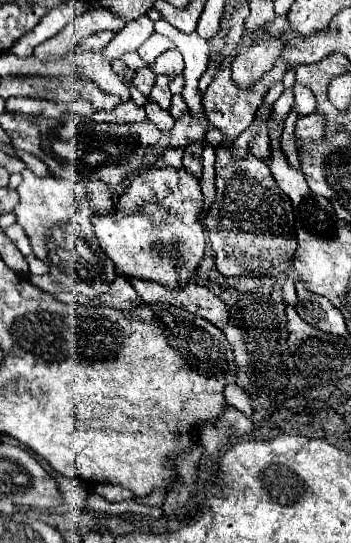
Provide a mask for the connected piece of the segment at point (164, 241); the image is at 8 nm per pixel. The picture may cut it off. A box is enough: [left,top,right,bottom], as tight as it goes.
[93,167,205,289]

